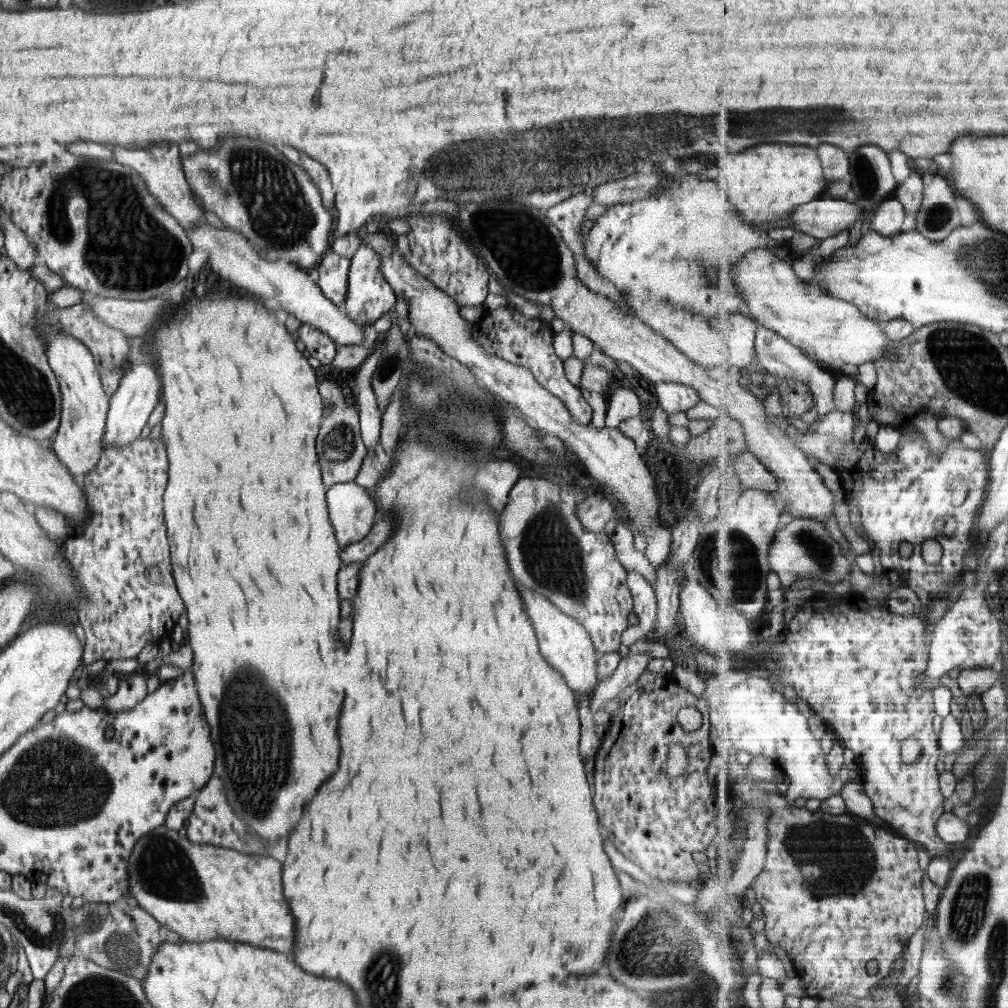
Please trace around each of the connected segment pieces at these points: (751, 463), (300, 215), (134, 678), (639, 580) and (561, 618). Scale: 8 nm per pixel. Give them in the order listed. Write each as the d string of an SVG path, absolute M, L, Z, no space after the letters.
M748 450L734 457L734 464L748 488L759 488L777 494L779 492L779 478L768 468L762 459Z
M234 136L234 138L222 140L222 146L218 150L198 150L196 154L192 154L192 158L186 156L181 162L186 181L202 208L217 214L227 228L240 232L246 240L259 249L268 246L268 248L286 250L286 248L304 246L302 250L304 262L300 264L313 264L313 266L298 266L306 272L316 267L330 249L330 233L336 221L335 210L324 208L320 190L304 172L304 168L286 160L284 154L278 152L274 146L260 142L256 138Z
M144 672L124 675L119 682L118 691L112 696L104 697L104 710L118 713L134 708L147 697L147 676Z
M627 570L627 583L633 594L633 612L638 616L638 623L629 625L621 636L621 642L629 647L638 640L646 639L655 629L658 603L655 590L641 574Z
M527 587L519 590L525 609L533 622L538 639L538 650L550 666L562 674L566 685L579 696L592 694L596 684L597 651L590 633L575 618L564 614L545 596Z

